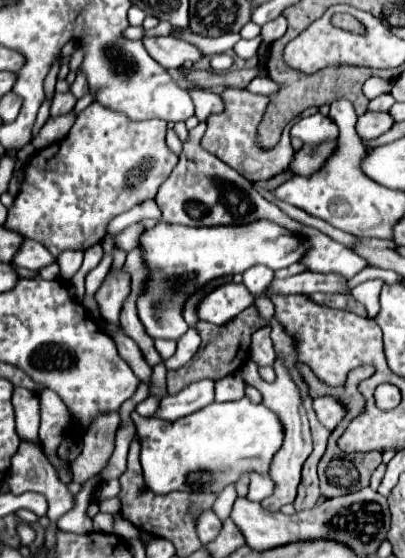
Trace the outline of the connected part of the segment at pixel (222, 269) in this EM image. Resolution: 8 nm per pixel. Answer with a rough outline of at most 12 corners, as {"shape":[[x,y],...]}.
{"shape":[[267,221],[139,237],[137,297],[149,337],[179,341],[185,301],[255,265],[273,271],[309,245]]}

